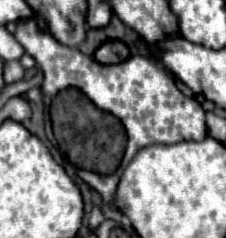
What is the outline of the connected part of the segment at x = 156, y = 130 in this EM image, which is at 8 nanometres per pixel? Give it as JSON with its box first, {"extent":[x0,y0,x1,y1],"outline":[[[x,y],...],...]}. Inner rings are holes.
{"extent":[16,18,208,200],"outline":[[[36,18],[20,20],[16,30],[16,40],[24,46],[24,50],[36,58],[38,66],[44,72],[42,82],[42,94],[44,104],[48,108],[50,100],[64,88],[80,88],[100,110],[112,112],[120,122],[126,126],[128,144],[126,154],[122,160],[122,168],[118,168],[114,174],[86,174],[86,182],[92,184],[96,192],[104,196],[104,200],[112,200],[116,186],[120,182],[122,170],[128,166],[128,162],[136,156],[140,148],[146,148],[148,144],[176,144],[182,140],[204,140],[208,136],[206,122],[204,122],[204,108],[196,102],[186,98],[172,76],[158,66],[152,58],[142,54],[132,54],[126,62],[120,64],[98,64],[94,58],[82,54],[76,48],[62,46],[50,32],[40,32],[36,26]]]}

